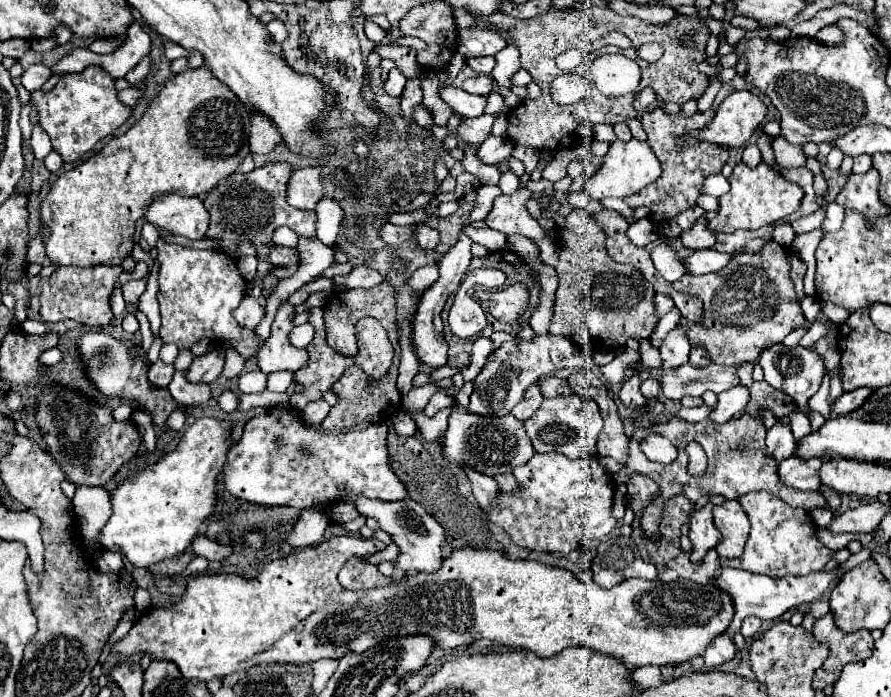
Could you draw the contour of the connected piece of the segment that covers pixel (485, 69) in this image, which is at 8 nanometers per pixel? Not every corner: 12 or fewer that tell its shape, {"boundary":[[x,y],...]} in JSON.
{"boundary":[[494,56],[470,58],[466,64],[476,74],[494,70]]}

